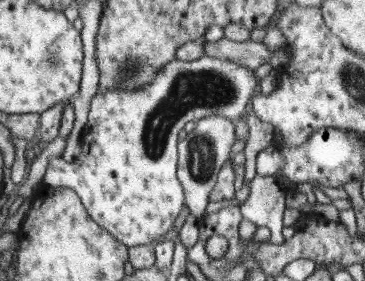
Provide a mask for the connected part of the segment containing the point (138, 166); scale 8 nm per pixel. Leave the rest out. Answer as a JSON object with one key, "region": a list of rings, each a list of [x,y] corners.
{"region":[[[203,55],[191,62],[175,58],[162,66],[149,85],[95,95],[82,132],[80,155],[73,162],[53,156],[42,185],[78,191],[90,217],[119,242],[149,245],[171,231],[173,220],[186,203],[184,187],[175,176],[179,130],[185,128],[185,122],[207,117],[221,116],[231,122],[241,119],[255,86],[257,80],[250,67]]]}

